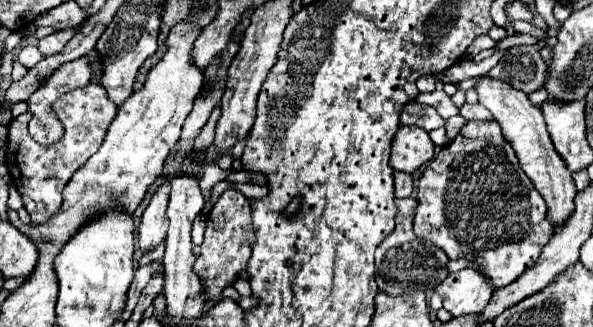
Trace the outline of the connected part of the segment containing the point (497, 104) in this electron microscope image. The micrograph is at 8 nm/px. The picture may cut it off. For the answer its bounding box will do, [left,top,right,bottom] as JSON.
[475,76,577,228]

